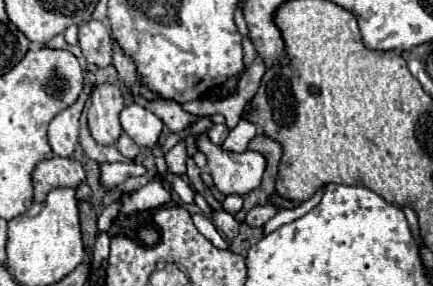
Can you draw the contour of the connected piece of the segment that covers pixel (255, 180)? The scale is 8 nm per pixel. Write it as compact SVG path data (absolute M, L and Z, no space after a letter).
M207 134L199 136L199 150L207 154L207 166L211 168L213 182L221 194L245 196L261 186L267 164L261 152L225 152L221 146L215 146Z

